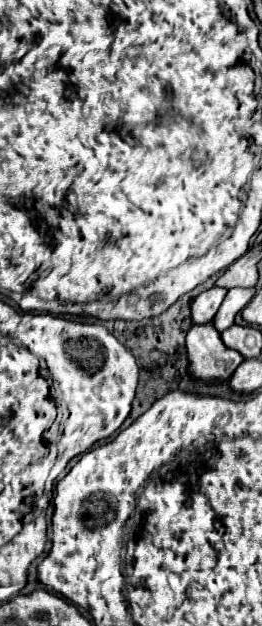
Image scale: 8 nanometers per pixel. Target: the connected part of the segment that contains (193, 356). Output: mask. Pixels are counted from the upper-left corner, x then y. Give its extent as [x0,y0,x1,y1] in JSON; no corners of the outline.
[187,321,243,379]

